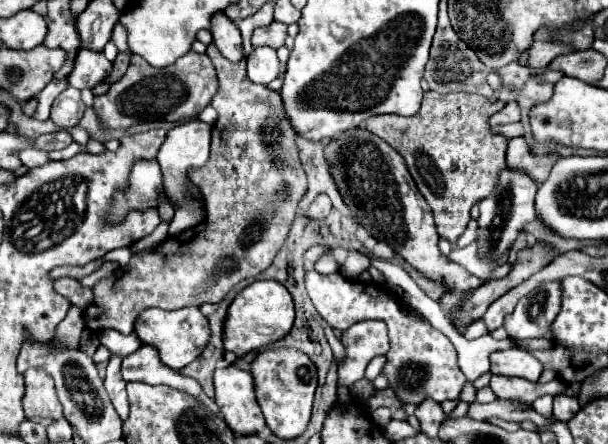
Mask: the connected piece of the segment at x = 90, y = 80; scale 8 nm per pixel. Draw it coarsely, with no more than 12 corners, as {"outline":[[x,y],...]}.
{"outline":[[81,50],[69,74],[77,90],[91,90],[111,72],[103,54]]}

